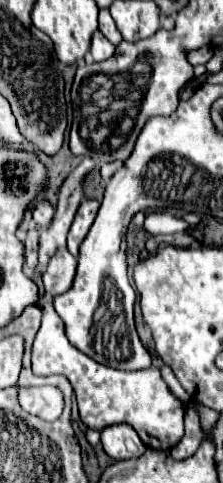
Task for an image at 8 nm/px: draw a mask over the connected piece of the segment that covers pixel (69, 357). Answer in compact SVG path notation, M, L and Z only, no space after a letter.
M67 247L57 249L57 253L51 257L47 269L42 275L45 295L39 298L37 305L43 309L43 323L41 329L35 335L33 347L31 347L31 361L33 361L33 373L38 376L65 375L73 391L77 395L79 403L79 415L81 421L89 429L103 429L113 423L129 423L141 437L141 441L147 447L153 449L165 449L169 451L175 447L183 437L183 415L185 405L169 391L167 383L161 379L161 373L157 367L147 367L141 371L119 371L113 367L105 367L79 349L75 349L63 331L63 321L57 317L51 299L63 291L67 291L75 277L75 265L77 259L67 251Z

